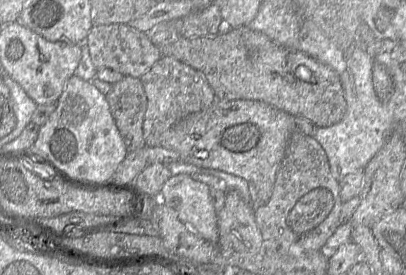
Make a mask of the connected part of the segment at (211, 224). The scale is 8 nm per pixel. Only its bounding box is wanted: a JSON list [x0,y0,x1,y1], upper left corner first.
[159,174,219,243]

